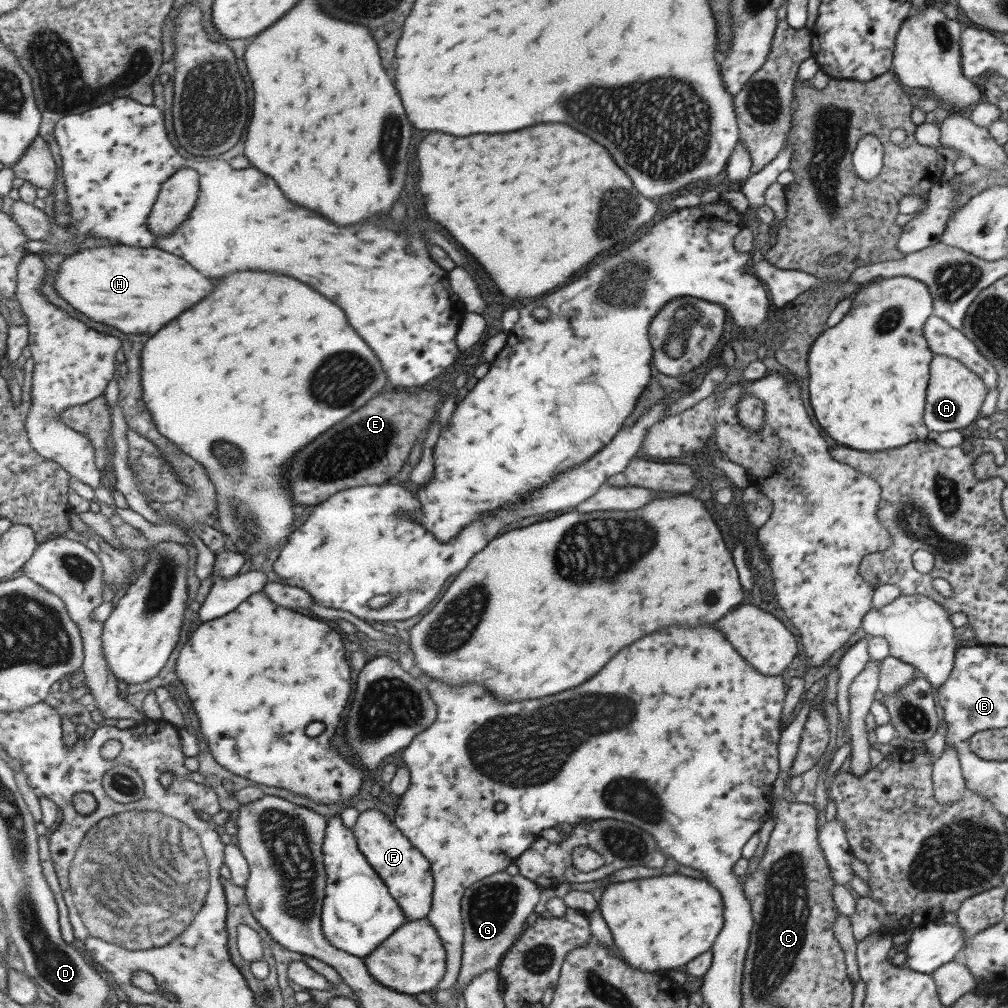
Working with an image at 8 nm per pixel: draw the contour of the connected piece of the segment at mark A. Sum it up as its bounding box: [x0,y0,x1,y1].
[922,354,986,432]

